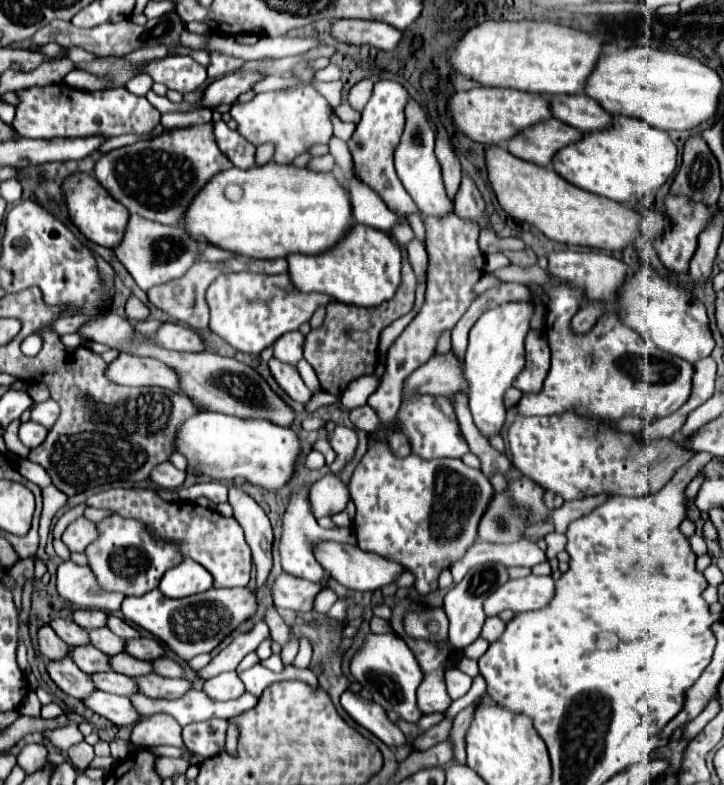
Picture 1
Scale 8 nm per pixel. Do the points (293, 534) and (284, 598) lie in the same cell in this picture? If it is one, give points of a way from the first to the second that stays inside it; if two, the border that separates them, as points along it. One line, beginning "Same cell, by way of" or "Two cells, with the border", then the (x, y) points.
Two cells, with the border (284, 573), (290, 574), (291, 576), (304, 578), (310, 580), (311, 582), (321, 582)

